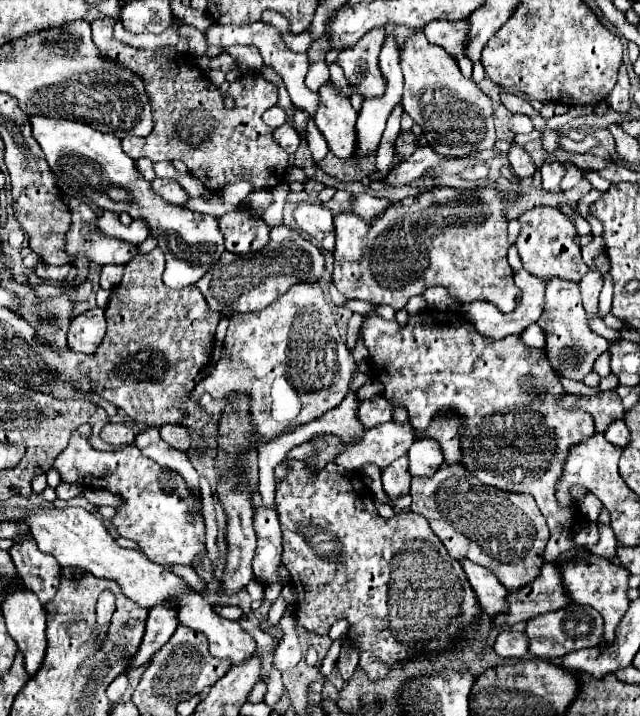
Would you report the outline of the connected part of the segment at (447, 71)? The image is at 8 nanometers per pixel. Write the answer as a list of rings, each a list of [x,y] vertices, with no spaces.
[[[416,33],[402,47],[400,65],[404,71],[402,107],[422,127],[422,137],[436,153],[444,157],[466,157],[474,151],[494,147],[498,139],[492,121],[492,99],[458,71],[456,61],[442,47],[430,45],[424,33]]]

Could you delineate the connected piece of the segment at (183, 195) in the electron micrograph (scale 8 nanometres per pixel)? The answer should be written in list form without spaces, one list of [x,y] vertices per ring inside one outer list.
[[[154,179],[152,187],[154,187],[154,193],[158,193],[160,197],[164,197],[166,201],[176,203],[176,205],[188,203],[188,199],[190,199],[188,193],[176,181],[170,181],[170,179]]]

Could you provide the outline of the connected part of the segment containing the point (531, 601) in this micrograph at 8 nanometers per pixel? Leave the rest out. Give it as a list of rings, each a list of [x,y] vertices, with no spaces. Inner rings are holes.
[[[544,563],[540,577],[532,585],[508,593],[508,611],[498,615],[498,619],[494,619],[492,625],[514,625],[518,621],[532,619],[532,615],[544,615],[562,609],[570,603],[572,599],[566,595],[566,589],[562,587],[562,575],[558,567],[552,563]]]

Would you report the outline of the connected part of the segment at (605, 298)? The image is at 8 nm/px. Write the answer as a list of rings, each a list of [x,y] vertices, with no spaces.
[[[612,285],[602,287],[598,309],[600,309],[600,317],[606,317],[610,313],[610,309],[612,309]]]

